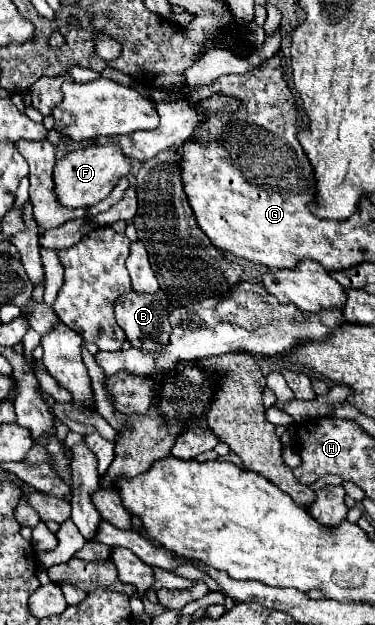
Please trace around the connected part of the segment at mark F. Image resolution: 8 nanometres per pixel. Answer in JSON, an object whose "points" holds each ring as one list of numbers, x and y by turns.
{"points":[[92,144,84,146,80,150,74,150,60,158,54,166,54,184,56,184,56,196,60,204,68,208,80,208,80,206,94,206,96,202,104,200,112,188,118,184,120,178,128,176,132,170,130,160,122,156,118,144]]}

